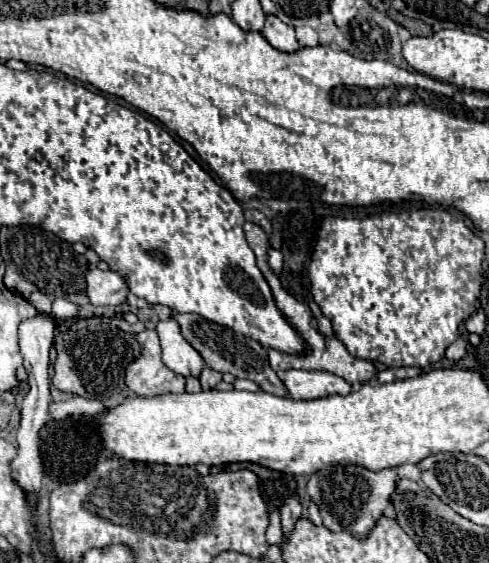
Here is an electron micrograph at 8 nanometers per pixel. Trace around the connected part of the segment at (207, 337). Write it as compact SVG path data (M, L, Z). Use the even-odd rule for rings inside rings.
M175 314L173 316L179 326L181 326L181 332L183 332L183 338L203 356L205 364L221 374L229 372L233 374L235 378L247 378L247 380L253 380L257 382L265 392L271 392L275 396L285 396L287 390L283 386L283 382L279 380L279 376L271 370L269 366L269 360L267 360L267 350L251 340L251 338L245 338L225 326L219 326L215 322L209 322L197 314Z

